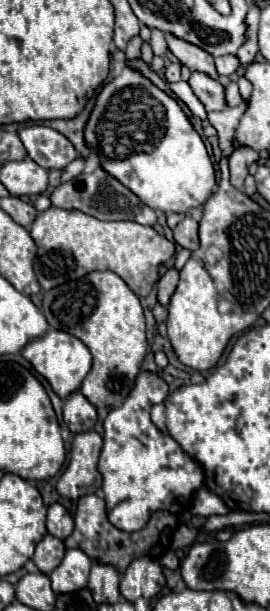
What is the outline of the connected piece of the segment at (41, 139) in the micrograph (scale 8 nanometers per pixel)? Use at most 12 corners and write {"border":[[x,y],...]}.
{"border":[[46,125],[20,129],[28,157],[44,169],[64,169],[74,145]]}

